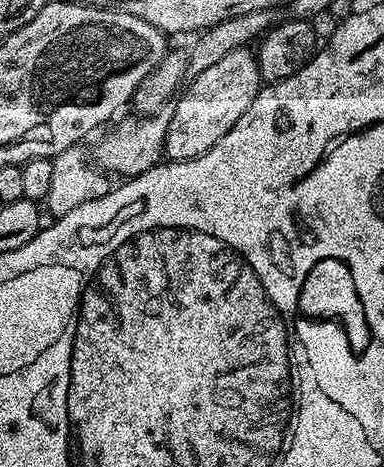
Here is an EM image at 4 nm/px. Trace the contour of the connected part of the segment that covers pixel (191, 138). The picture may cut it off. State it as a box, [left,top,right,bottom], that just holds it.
[164,47,260,161]

